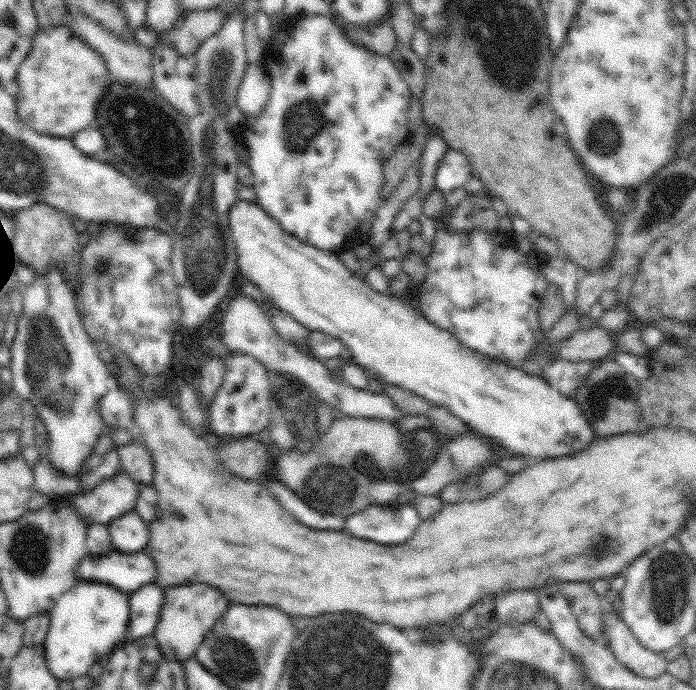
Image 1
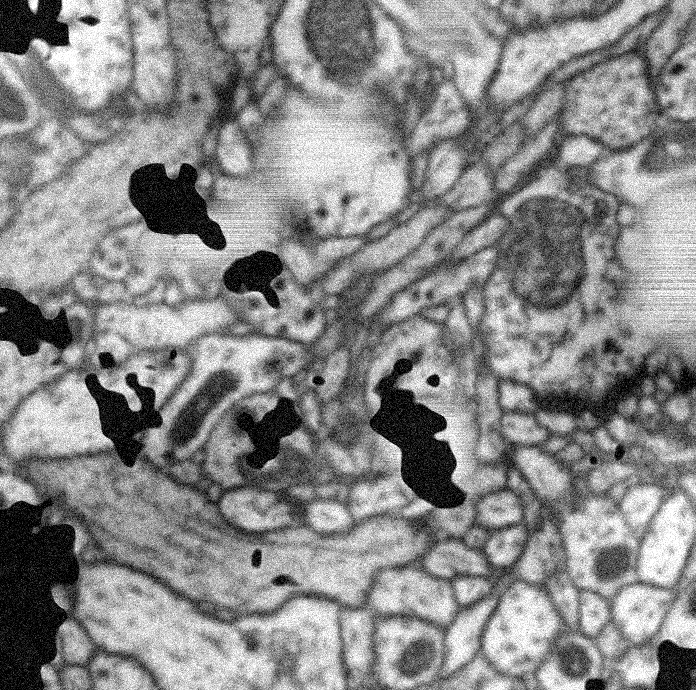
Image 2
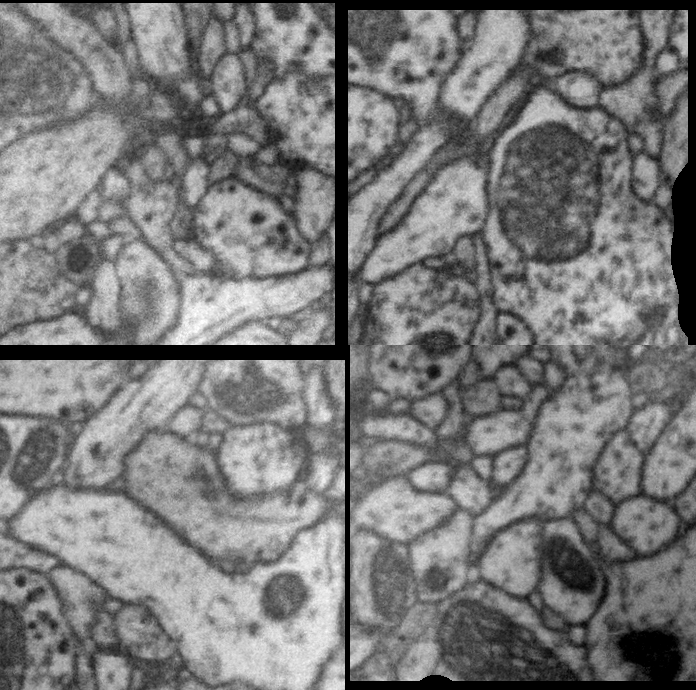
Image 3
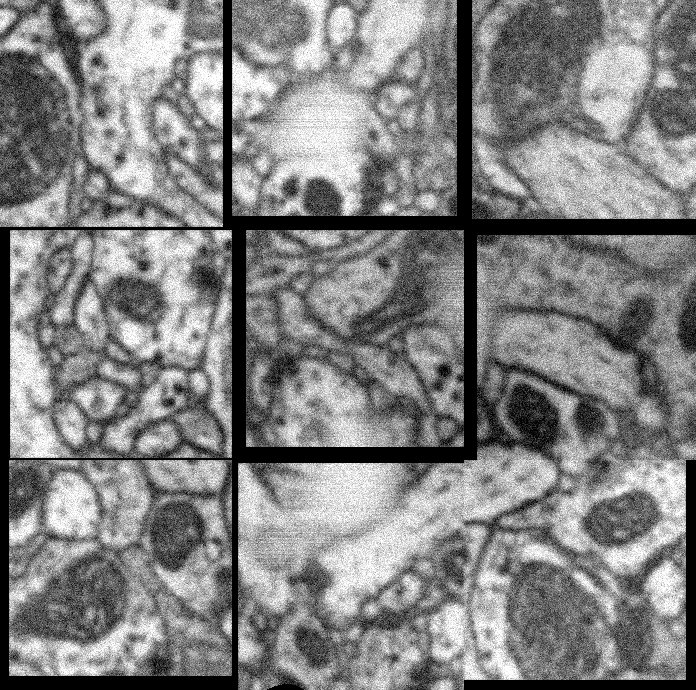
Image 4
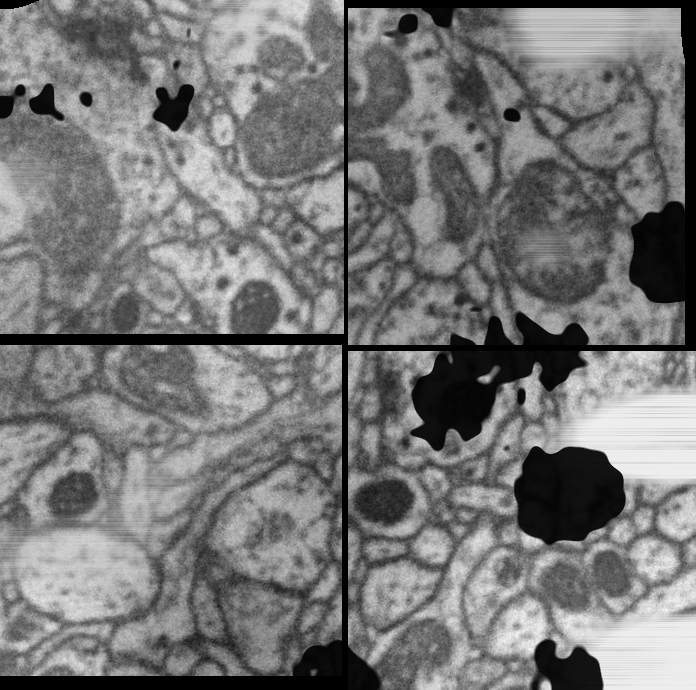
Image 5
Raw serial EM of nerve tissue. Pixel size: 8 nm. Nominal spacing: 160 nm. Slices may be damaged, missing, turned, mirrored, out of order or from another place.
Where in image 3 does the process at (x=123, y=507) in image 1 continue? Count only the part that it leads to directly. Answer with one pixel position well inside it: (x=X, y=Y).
(x=487, y=435)

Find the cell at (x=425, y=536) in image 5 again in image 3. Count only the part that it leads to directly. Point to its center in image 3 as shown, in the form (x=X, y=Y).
(x=432, y=476)

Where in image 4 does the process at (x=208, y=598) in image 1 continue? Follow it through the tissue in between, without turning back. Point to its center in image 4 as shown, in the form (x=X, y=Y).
(x=188, y=465)

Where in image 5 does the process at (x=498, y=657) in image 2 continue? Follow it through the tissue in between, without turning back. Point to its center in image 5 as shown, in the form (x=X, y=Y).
(x=519, y=631)

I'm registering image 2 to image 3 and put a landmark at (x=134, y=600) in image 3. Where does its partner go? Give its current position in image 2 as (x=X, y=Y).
(x=125, y=659)

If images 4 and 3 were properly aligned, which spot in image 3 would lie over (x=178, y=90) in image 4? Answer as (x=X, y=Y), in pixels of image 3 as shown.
(x=387, y=146)

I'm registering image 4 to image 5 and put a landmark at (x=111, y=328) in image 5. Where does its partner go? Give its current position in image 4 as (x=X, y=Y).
(x=487, y=239)

